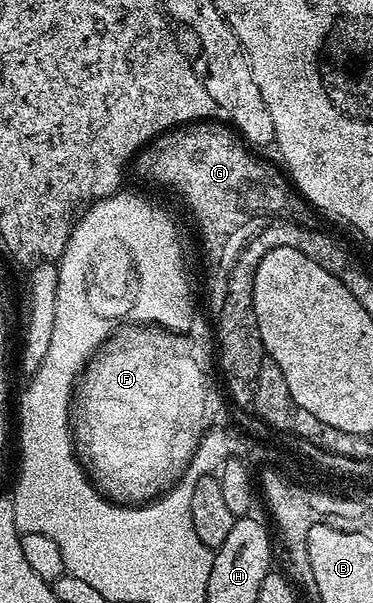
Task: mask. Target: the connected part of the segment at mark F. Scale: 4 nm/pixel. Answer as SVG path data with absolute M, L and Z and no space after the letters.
M126 325L120 327L114 334L107 337L106 342L100 344L95 354L88 359L86 368L79 376L73 398L71 400L71 437L75 445L75 454L79 466L87 472L95 490L105 499L115 505L146 505L164 495L179 482L179 478L187 471L197 445L206 435L227 419L228 400L221 390L220 380L217 378L217 367L207 356L207 351L192 336L178 331L168 331L166 327L150 325Z

